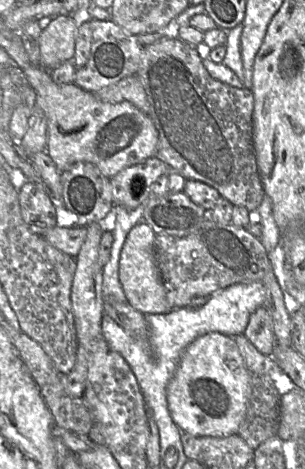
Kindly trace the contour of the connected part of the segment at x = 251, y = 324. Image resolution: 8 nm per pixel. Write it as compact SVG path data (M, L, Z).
M266 306L258 307L251 314L244 334L261 354L271 357L277 340L273 319Z

